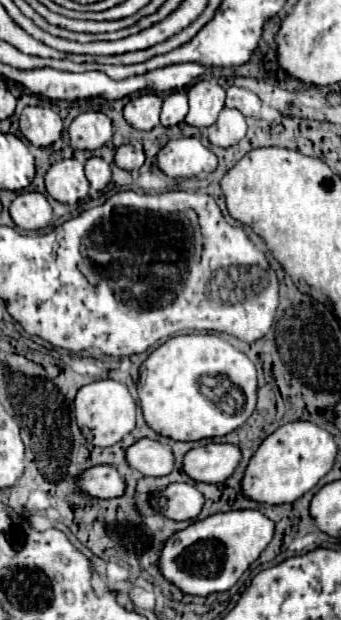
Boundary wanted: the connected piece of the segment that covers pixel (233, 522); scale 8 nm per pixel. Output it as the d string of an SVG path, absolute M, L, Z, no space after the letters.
M258 510L218 512L204 520L196 520L188 528L166 538L160 550L158 570L164 580L174 584L184 594L208 596L214 592L224 592L240 580L248 566L264 552L272 536L274 522Z

